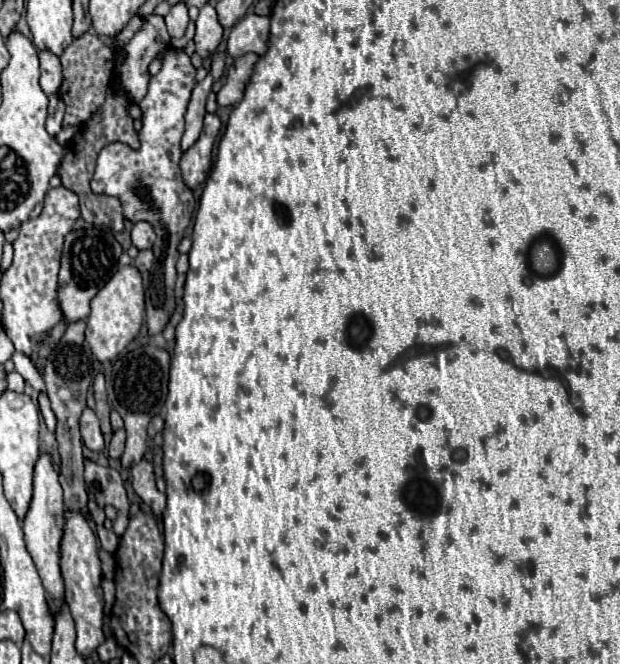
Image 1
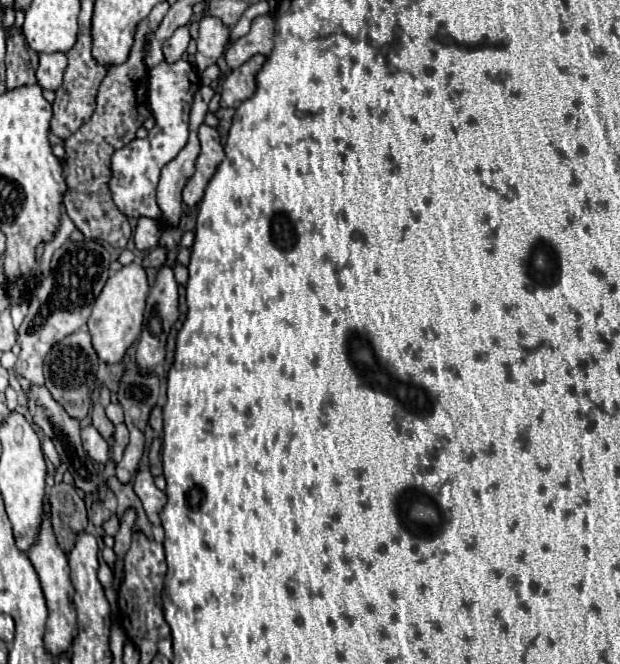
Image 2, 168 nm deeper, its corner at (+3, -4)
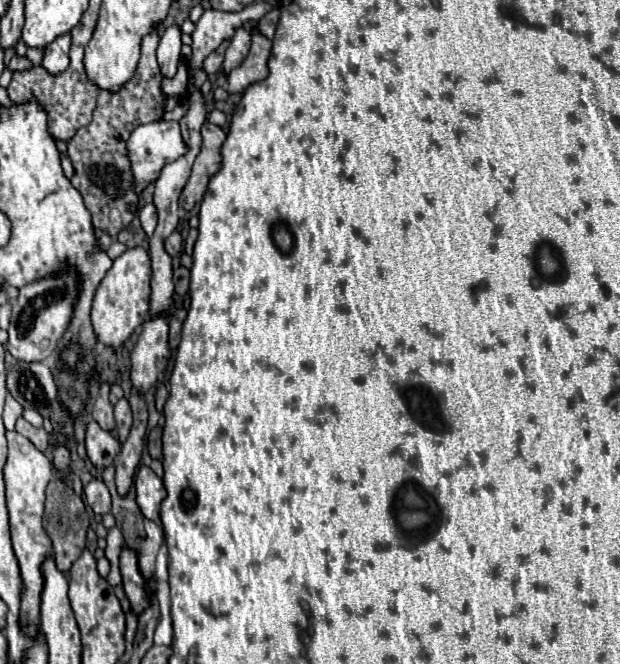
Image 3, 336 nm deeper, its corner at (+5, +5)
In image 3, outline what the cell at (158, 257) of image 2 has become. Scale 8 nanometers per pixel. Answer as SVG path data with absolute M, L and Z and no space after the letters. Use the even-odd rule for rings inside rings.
M172 232L168 238L166 238L166 250L170 256L176 256L180 250L182 250L182 236L180 232Z

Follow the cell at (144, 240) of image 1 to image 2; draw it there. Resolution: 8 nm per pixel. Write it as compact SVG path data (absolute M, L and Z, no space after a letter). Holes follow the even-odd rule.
M146 217L138 219L136 231L134 231L134 243L136 243L136 249L138 249L138 251L148 251L148 249L158 247L160 233L162 233L162 227L160 227L158 221L146 219Z

